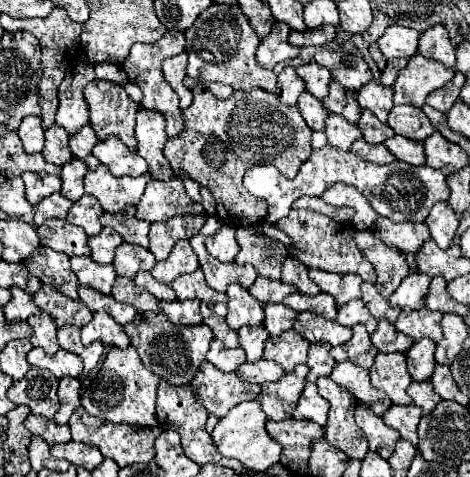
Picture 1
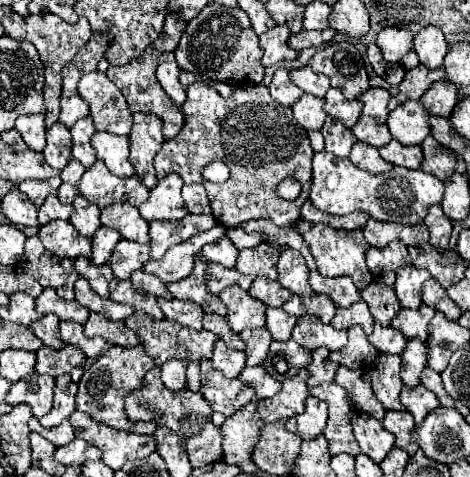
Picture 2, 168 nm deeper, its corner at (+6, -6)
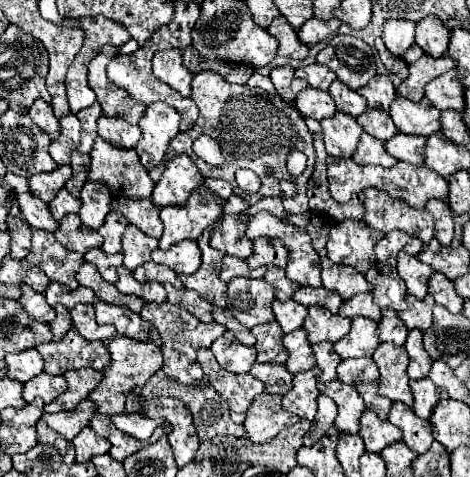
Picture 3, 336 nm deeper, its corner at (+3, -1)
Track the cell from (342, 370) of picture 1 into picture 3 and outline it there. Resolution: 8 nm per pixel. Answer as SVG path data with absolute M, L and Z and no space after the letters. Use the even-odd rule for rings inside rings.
M361 357L361 359L345 359L337 367L339 381L353 385L357 393L363 397L367 409L375 411L381 419L387 419L391 401L381 397L377 393L379 389L379 369L373 361L373 357Z

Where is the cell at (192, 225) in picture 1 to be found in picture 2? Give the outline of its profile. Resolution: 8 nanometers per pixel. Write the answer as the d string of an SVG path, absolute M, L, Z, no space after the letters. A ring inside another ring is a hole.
M186 214L182 220L170 220L170 222L150 222L150 258L160 260L164 258L166 250L174 244L186 242L188 238L202 234L210 228L214 228L212 214Z

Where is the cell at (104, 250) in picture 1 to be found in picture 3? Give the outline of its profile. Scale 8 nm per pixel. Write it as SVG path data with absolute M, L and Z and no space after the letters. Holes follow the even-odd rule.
M109 213L105 217L105 223L99 227L99 235L105 239L103 241L103 251L105 253L119 253L121 251L121 235L127 227L127 219L123 213Z

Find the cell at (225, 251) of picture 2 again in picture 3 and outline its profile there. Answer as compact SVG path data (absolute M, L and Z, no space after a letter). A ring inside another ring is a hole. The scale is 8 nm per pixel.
M231 195L225 203L223 221L211 233L211 247L239 259L247 259L253 253L253 241L245 237L247 221L239 219L239 213L249 209L249 203L241 195Z

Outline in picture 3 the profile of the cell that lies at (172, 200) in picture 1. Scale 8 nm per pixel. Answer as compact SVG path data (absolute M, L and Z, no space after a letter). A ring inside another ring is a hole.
M175 155L167 163L159 183L155 185L151 199L157 207L183 205L191 191L201 185L201 181L203 175L195 167L195 163L187 155Z

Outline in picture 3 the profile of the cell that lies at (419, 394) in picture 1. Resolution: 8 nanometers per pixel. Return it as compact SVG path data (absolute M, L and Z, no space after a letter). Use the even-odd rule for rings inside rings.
M425 377L425 379L419 379L419 381L411 381L411 389L413 389L413 395L415 395L413 411L421 419L429 419L433 407L441 399L441 393L439 393L437 385L429 377Z

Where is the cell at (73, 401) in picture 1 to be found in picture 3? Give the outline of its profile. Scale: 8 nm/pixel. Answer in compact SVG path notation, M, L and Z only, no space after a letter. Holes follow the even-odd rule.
M69 369L65 373L67 379L67 391L59 395L53 403L45 405L45 413L59 413L59 411L71 411L79 405L79 401L87 399L87 395L97 389L101 373L95 369Z

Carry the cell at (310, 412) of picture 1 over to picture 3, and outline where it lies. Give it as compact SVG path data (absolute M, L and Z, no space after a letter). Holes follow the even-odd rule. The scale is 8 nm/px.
M321 395L321 397L317 399L317 403L319 403L319 411L317 411L317 415L315 415L315 421L311 423L311 431L309 431L309 433L305 435L305 439L303 439L303 445L305 445L305 447L315 445L315 443L333 427L333 421L335 421L335 417L337 417L337 405L335 405L333 399Z

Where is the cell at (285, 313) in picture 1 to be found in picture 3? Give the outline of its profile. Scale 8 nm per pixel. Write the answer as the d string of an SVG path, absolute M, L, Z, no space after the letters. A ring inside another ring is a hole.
M289 299L285 303L273 301L273 313L275 313L275 319L281 325L283 333L291 333L303 325L303 319L307 315L307 307L299 305L293 299Z

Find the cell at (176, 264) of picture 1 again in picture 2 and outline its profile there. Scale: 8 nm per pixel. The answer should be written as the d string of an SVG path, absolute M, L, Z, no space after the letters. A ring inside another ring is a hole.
M214 226L212 230L208 230L208 232L204 232L204 234L196 236L196 238L190 238L188 242L172 246L162 260L148 260L144 264L144 270L148 274L158 276L164 284L180 282L180 280L190 276L190 272L194 268L194 254L200 252L200 248L204 244L214 242L214 240L218 240L222 236L226 236L226 228Z

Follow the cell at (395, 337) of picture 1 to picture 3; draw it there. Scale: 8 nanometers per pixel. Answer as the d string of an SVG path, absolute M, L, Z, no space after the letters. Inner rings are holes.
M385 309L383 317L377 325L377 335L381 341L391 341L395 345L403 345L407 339L407 327L403 325L403 321L399 319L399 315L393 309Z

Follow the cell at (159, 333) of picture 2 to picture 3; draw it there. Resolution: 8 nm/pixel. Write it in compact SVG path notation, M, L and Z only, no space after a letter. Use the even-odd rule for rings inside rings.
M169 301L147 303L141 311L141 317L145 321L151 321L153 327L159 331L159 335L163 339L163 359L165 359L163 373L167 377L183 383L183 385L191 385L191 383L203 379L201 367L197 363L197 349L199 347L209 347L219 335L223 335L227 331L227 327L223 327L219 323L201 323L187 309L171 305Z

